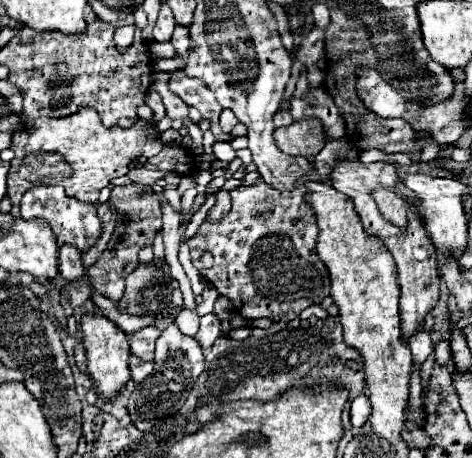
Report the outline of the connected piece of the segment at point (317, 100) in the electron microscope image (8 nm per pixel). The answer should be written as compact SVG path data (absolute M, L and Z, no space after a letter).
M305 69L301 71L297 89L291 97L291 109L293 109L293 117L303 117L303 115L319 117L323 121L323 127L329 139L341 139L345 135L345 123L331 95L323 87L311 89L305 79Z

